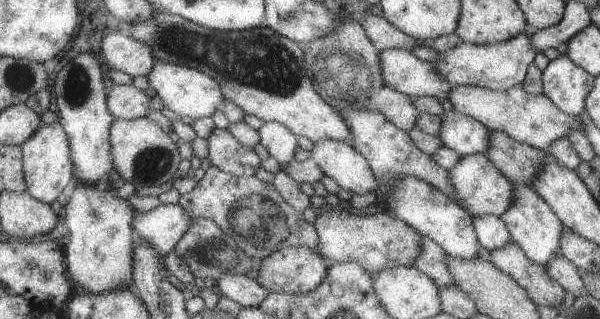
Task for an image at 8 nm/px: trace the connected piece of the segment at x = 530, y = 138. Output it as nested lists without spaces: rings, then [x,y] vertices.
[[[459,85],[449,89],[447,99],[456,112],[472,117],[488,130],[503,131],[511,139],[541,151],[545,151],[547,145],[554,139],[566,137],[569,131],[583,130],[579,116],[571,117],[559,111],[543,93],[539,95],[528,94],[523,91],[521,85],[515,85],[505,91],[491,90],[483,86]]]

